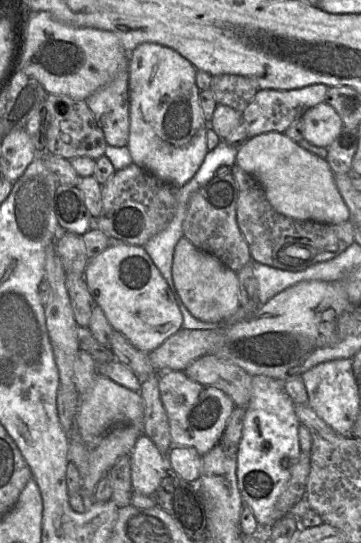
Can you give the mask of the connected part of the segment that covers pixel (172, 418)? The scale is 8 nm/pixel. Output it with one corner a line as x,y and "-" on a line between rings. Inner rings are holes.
172,370
160,375
159,392
167,414
173,446
192,447
200,455
204,455
221,440
236,406
226,393
191,380
184,371

